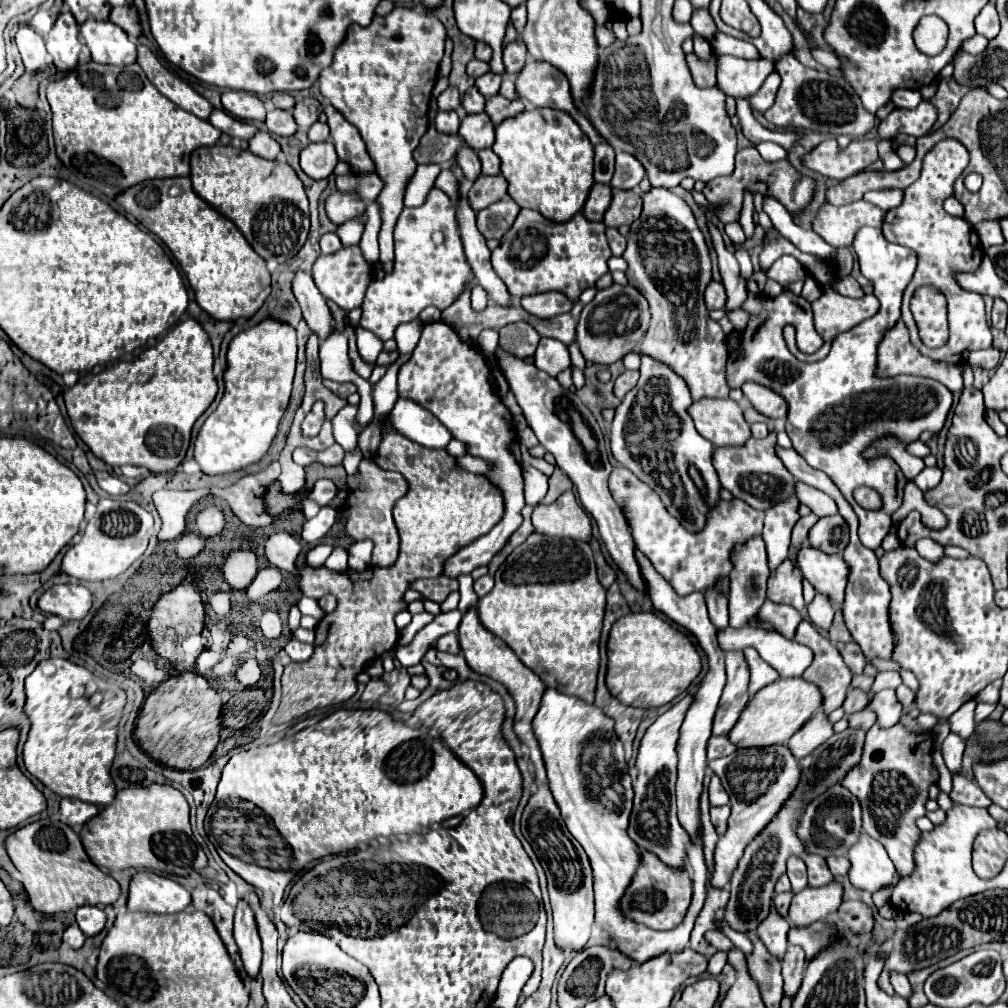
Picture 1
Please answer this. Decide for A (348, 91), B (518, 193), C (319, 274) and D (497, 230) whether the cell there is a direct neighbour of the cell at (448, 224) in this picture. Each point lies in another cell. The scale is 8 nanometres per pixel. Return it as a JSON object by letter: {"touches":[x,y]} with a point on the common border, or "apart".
{"A":{"touches":[393,242]},"B":"apart","C":{"touches":[365,292]},"D":"apart"}

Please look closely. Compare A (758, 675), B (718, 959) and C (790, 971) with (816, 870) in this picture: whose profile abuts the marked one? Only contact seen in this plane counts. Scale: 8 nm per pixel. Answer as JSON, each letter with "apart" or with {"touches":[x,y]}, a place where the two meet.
{"A":"apart","B":"apart","C":"apart"}

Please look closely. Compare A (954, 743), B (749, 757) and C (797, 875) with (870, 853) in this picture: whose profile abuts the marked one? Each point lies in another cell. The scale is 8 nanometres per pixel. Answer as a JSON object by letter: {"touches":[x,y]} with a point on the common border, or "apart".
{"A":"apart","B":"apart","C":"apart"}

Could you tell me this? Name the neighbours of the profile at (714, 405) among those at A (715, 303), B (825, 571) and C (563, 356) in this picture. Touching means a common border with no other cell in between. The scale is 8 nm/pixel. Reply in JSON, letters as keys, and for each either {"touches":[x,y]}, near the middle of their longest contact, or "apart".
{"A":"apart","B":"apart","C":"apart"}

